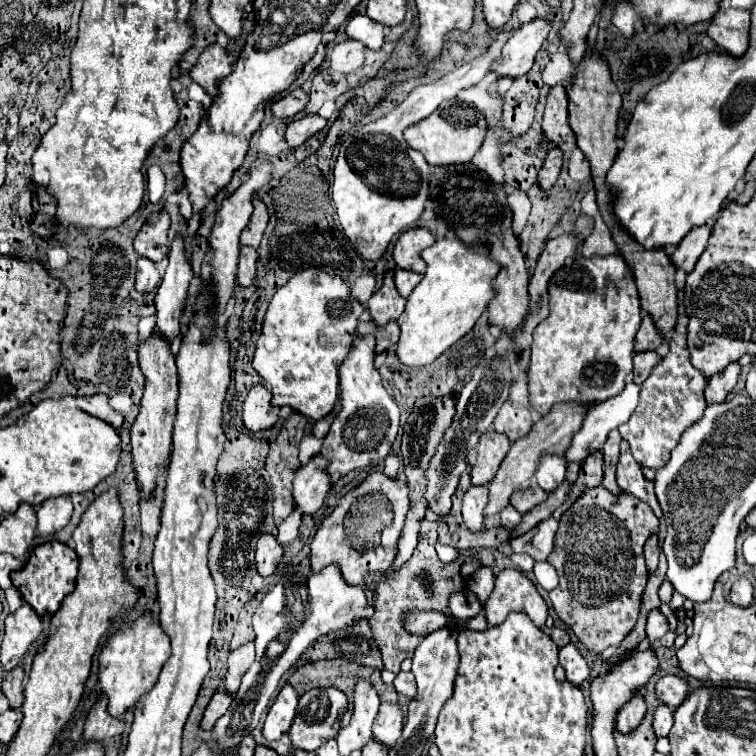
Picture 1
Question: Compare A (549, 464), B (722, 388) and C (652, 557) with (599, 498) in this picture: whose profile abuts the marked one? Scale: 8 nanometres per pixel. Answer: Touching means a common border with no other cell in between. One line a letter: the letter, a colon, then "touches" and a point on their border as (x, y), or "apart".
A: apart
B: apart
C: touches (644, 555)

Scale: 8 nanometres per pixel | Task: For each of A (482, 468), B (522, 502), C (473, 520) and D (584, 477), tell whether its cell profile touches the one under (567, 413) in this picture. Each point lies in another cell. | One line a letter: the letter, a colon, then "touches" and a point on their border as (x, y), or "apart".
A: touches (499, 464)
B: touches (519, 490)
C: touches (488, 500)
D: apart

